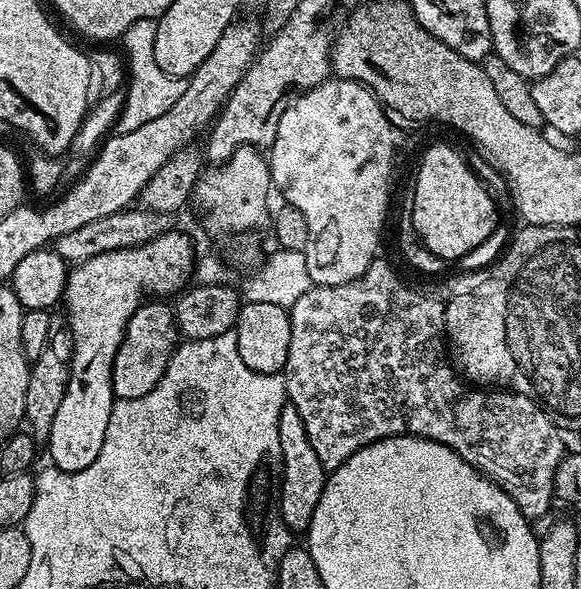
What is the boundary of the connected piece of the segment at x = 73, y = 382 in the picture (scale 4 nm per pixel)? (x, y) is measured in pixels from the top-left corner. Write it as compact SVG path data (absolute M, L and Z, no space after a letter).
M171 229L137 248L93 256L68 274L63 303L67 305L65 325L72 335L71 374L65 387L65 399L61 399L61 407L45 442L54 468L84 469L101 455L109 415L117 400L113 391L113 363L129 319L133 319L148 297L167 297L169 293L180 292L192 280L196 260L192 241Z

